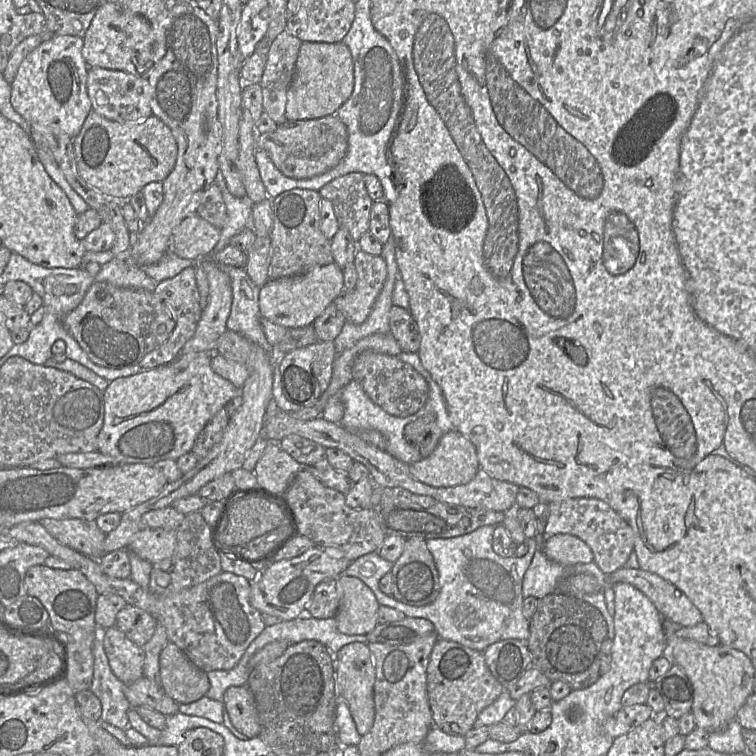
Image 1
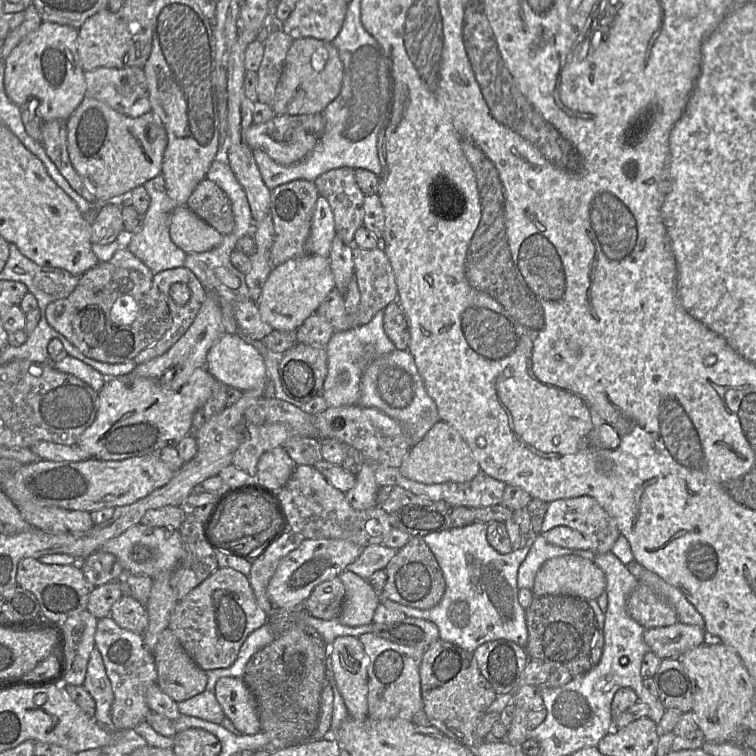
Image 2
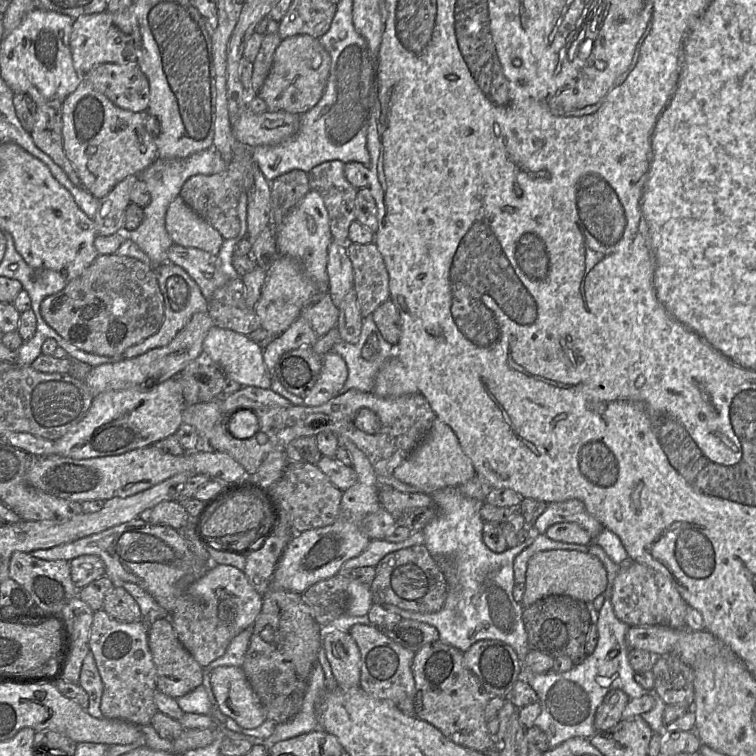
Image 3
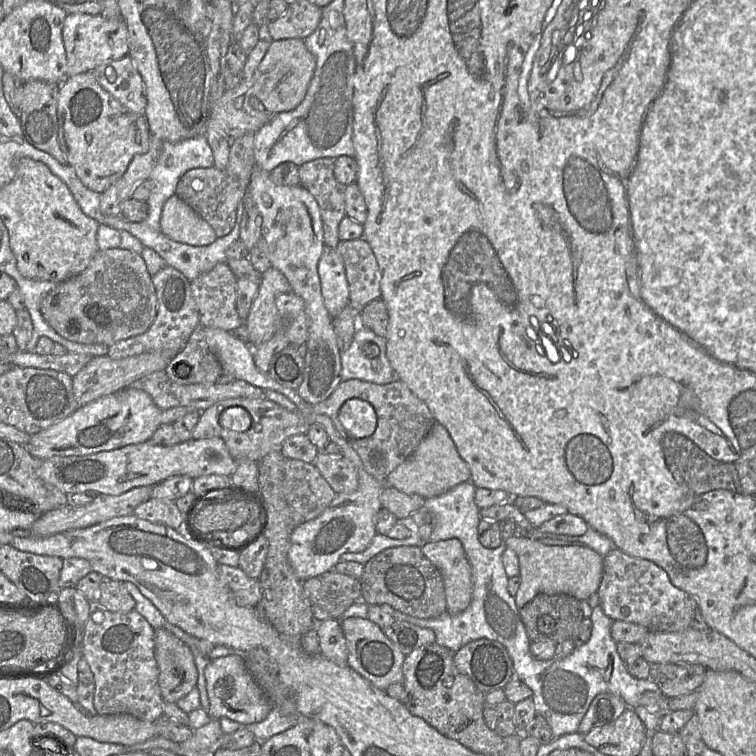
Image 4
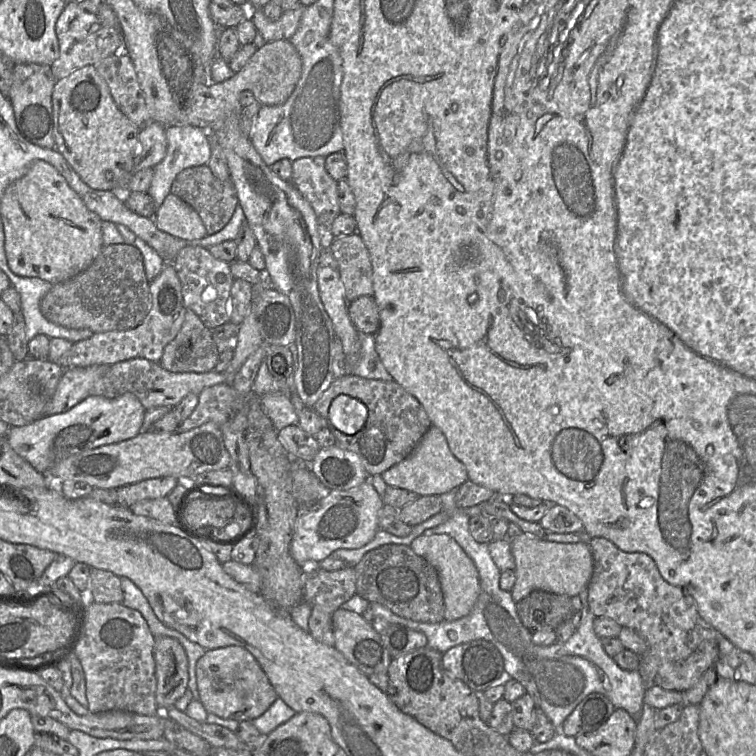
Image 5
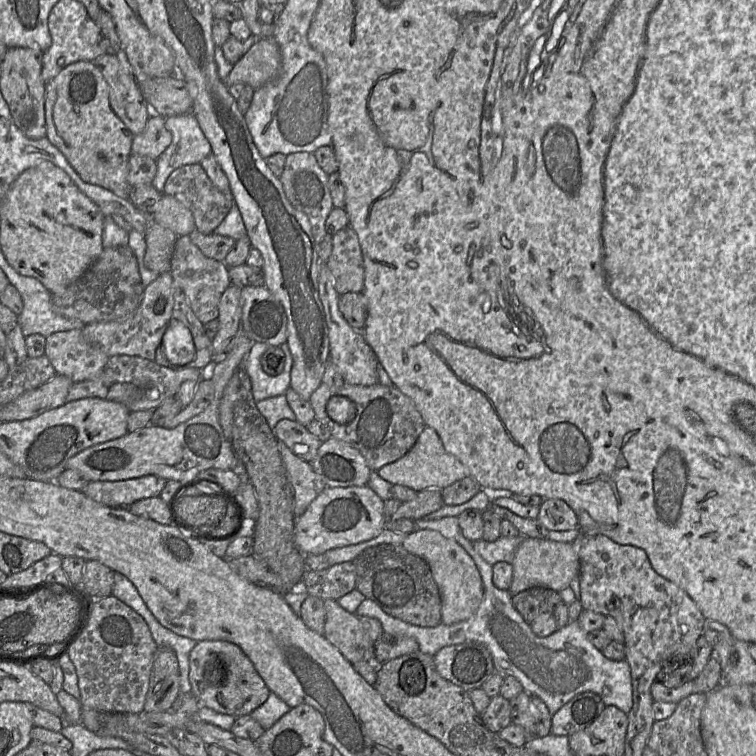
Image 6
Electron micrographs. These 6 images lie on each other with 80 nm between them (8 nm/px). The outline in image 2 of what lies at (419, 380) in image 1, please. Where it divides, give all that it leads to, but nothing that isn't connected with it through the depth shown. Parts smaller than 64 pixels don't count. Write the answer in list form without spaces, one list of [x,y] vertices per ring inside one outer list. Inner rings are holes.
[[[386,366],[378,374],[377,390],[380,397],[390,406],[408,406],[414,395],[412,378],[404,369]]]

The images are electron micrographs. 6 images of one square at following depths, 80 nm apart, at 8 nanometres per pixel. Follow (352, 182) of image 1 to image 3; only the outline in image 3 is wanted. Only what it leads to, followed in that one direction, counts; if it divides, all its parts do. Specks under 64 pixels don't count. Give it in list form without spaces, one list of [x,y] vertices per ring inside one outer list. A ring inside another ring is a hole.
[[[339,160],[323,162],[308,173],[310,188],[323,199],[329,215],[332,240],[340,245],[352,243],[349,227],[356,220],[355,200],[358,189],[346,178],[345,163]]]

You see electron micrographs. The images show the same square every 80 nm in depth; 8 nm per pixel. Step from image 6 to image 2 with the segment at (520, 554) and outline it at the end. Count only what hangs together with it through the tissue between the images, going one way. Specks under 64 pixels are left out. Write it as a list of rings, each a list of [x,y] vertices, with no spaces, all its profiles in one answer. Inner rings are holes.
[[[563,555],[541,566],[531,591],[534,596],[570,595],[594,600],[605,589],[605,574],[594,562],[578,555]]]

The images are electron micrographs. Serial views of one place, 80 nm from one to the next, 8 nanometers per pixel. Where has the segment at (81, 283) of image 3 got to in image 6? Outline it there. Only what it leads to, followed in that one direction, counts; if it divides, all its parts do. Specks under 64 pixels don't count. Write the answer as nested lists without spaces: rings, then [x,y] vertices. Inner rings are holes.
[[[128,245],[104,248],[80,278],[67,286],[61,294],[52,295],[52,307],[58,315],[79,320],[84,324],[123,321],[140,305],[144,288],[137,258],[131,248]]]

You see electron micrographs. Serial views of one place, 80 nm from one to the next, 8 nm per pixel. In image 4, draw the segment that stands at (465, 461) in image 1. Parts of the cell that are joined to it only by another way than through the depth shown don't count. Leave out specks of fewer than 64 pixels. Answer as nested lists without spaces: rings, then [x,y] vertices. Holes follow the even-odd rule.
[[[435,422],[414,453],[387,476],[385,482],[397,490],[423,498],[439,496],[455,486],[470,482],[471,471],[461,458],[447,429]]]

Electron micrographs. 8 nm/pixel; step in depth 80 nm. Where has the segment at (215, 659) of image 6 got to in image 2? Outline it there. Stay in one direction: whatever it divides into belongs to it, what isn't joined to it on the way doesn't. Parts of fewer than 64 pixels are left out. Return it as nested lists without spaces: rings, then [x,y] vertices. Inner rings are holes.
[[[220,678],[215,695],[226,717],[240,732],[252,735],[261,731],[256,698],[243,678]]]

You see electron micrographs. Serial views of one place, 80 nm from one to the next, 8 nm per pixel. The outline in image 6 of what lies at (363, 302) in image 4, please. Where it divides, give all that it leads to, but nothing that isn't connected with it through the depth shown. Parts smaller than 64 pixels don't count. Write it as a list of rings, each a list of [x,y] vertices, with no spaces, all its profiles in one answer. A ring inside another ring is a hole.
[[[350,226],[332,236],[332,251],[326,265],[334,277],[334,286],[340,295],[363,291],[363,255],[358,236]]]

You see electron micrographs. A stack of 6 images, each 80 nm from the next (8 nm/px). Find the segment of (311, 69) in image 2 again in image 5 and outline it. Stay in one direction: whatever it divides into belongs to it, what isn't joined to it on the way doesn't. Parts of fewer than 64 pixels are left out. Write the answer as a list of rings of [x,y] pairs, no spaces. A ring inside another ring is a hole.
[[[289,40],[266,42],[251,56],[246,65],[230,79],[241,80],[239,85],[247,86],[255,99],[264,106],[285,103],[294,91],[301,76],[302,60]]]

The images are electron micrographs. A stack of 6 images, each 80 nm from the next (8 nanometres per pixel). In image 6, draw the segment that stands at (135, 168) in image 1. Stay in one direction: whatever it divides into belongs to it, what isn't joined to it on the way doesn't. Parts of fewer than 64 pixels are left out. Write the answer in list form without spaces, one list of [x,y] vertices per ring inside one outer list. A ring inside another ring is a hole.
[[[78,61],[63,68],[47,82],[45,93],[46,138],[67,159],[81,179],[89,184],[112,191],[120,198],[129,199],[133,188],[128,184],[128,161],[134,135],[112,110],[108,84],[101,72],[90,61]]]

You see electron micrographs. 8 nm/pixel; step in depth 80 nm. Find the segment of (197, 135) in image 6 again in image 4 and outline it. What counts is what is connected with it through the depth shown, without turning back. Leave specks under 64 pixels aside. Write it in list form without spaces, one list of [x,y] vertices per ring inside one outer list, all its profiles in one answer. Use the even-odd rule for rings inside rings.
[[[206,135],[176,143],[163,141],[159,160],[148,177],[150,195],[147,201],[148,216],[144,222],[150,228],[160,231],[160,217],[163,206],[171,196],[175,195],[176,186],[181,176],[191,169],[210,167],[214,167],[214,159]]]

